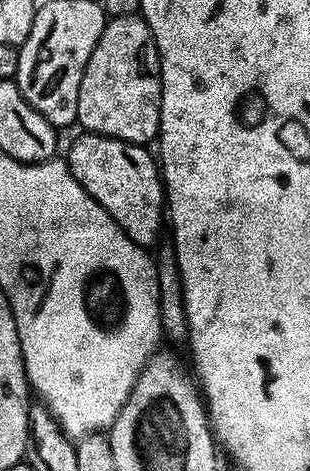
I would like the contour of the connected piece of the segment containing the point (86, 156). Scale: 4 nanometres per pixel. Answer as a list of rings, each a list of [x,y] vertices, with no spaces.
[[[83,131],[70,144],[70,153],[64,156],[69,164],[76,182],[108,210],[111,218],[132,238],[132,242],[143,246],[154,246],[159,243],[162,228],[164,232],[164,185],[160,175],[160,164],[155,153],[149,147],[117,140],[111,136],[101,136],[95,132]]]

